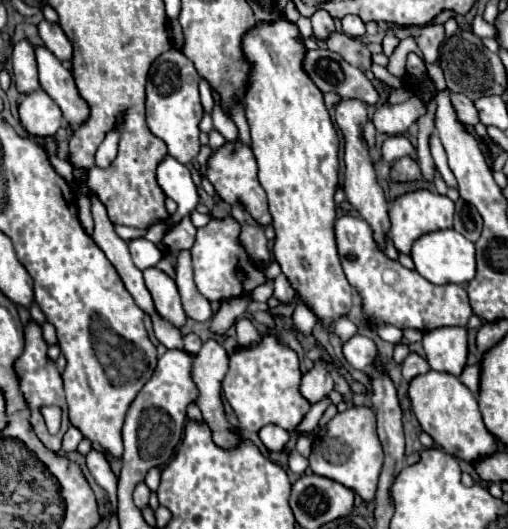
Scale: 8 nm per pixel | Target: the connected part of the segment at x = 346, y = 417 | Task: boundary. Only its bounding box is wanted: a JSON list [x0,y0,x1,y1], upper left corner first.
[309,406,383,500]

